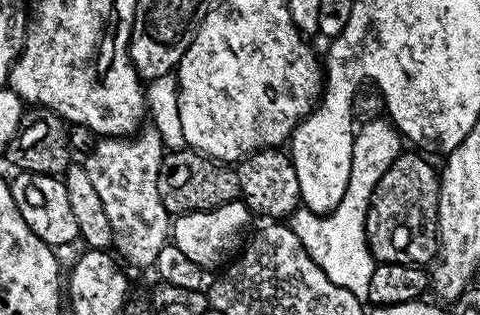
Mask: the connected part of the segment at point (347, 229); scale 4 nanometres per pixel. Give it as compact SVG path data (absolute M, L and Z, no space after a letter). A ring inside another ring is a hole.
M386 117L362 123L358 129L359 135L351 146L351 175L348 178L346 175L341 204L337 204L330 214L314 214L311 210L300 208L291 215L289 225L297 240L301 240L306 248L307 255L319 265L325 276L329 276L329 280L333 280L333 284L366 296L369 280L373 280L377 265L367 243L367 209L373 188L377 188L377 180L389 172L401 153L401 135Z

